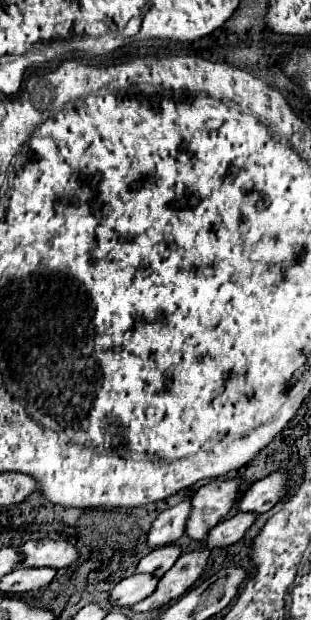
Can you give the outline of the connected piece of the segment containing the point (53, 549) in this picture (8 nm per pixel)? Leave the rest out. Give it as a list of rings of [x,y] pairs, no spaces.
[[[39,539],[39,541],[27,541],[25,545],[19,545],[19,551],[25,555],[21,567],[69,567],[79,561],[79,549],[77,545],[59,539]]]

